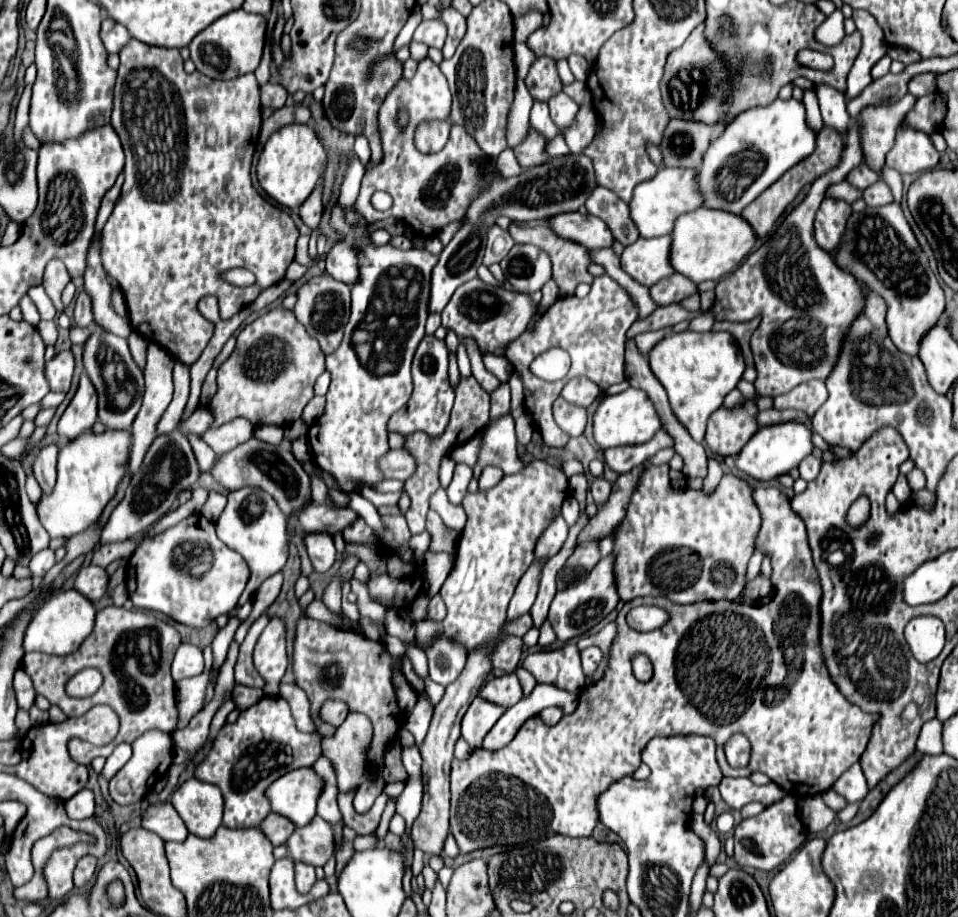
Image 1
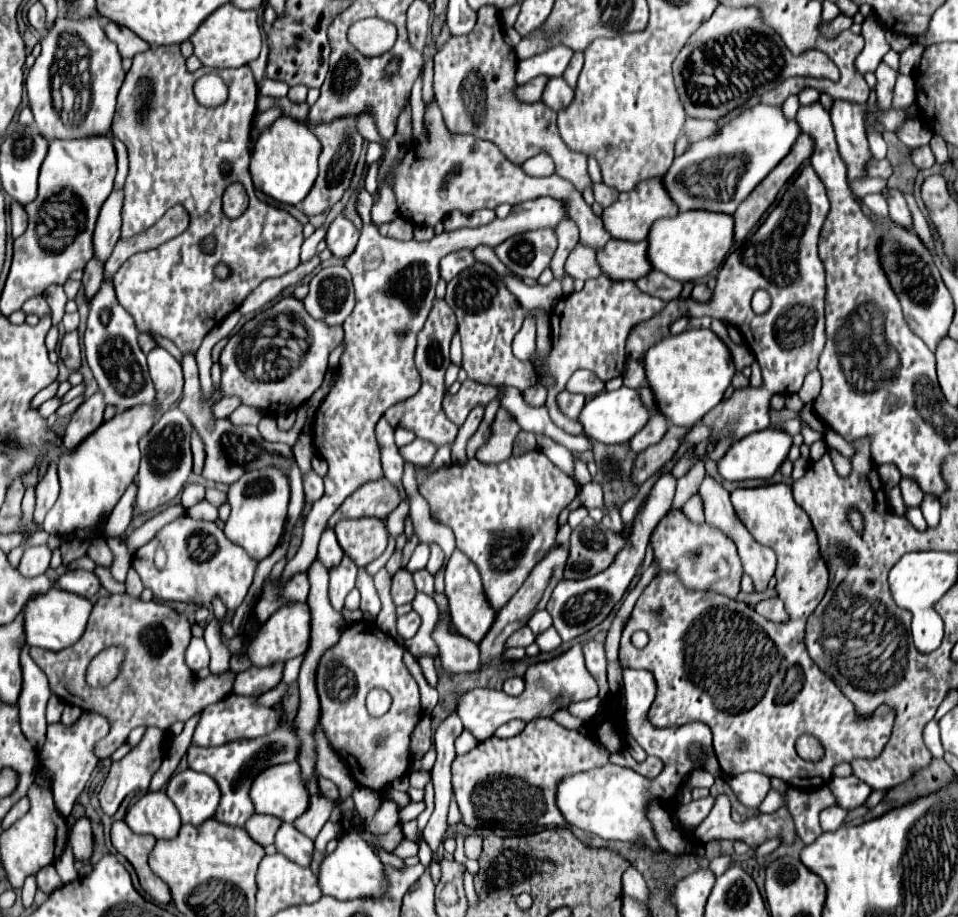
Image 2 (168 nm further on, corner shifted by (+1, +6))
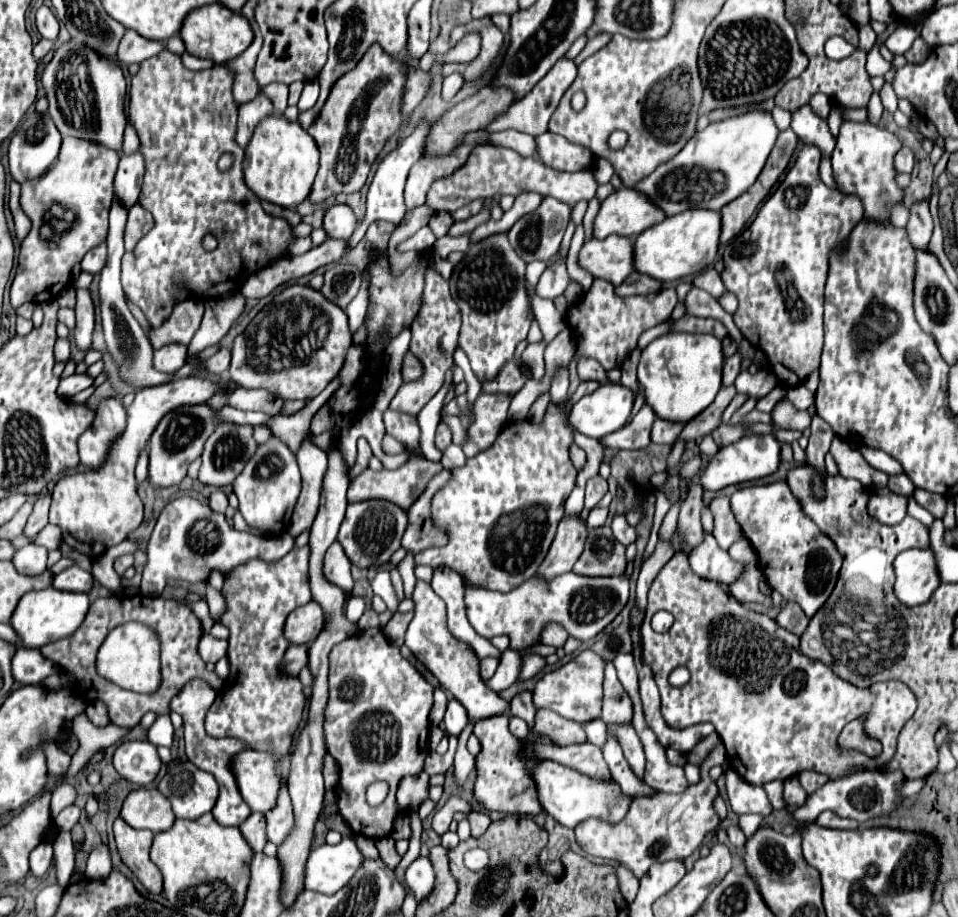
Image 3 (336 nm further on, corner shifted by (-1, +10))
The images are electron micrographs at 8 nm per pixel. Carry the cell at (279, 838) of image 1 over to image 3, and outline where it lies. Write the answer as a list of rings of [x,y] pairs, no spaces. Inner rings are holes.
[[[251,813],[251,815],[247,817],[247,821],[245,821],[239,829],[241,829],[245,841],[249,843],[249,847],[251,847],[255,853],[263,851],[263,847],[265,847],[265,843],[267,843],[265,817],[263,817],[263,813]]]

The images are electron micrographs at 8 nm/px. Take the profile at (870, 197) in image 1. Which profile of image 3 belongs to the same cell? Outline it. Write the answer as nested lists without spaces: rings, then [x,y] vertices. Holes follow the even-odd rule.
[[[927,201],[915,203],[911,207],[907,233],[909,233],[911,245],[917,251],[931,251],[929,241],[931,241],[931,235],[933,235],[933,217],[929,213],[929,203]]]

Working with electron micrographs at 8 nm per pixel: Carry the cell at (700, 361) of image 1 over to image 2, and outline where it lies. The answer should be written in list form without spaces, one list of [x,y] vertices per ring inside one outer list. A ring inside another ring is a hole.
[[[689,329],[679,335],[669,335],[651,347],[645,353],[645,371],[661,415],[689,429],[723,399],[735,375],[735,363],[729,347],[711,329]]]

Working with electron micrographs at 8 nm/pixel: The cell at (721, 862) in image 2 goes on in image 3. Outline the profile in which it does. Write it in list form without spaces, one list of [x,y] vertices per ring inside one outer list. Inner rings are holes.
[[[731,825],[729,829],[727,829],[727,833],[729,833],[729,841],[731,841],[731,845],[735,845],[737,849],[743,849],[743,843],[745,843],[745,835],[743,835],[743,831],[741,831],[741,827],[739,825]]]

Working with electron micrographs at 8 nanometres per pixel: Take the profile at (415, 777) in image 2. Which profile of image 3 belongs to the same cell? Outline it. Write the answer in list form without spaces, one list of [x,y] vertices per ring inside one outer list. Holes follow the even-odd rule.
[[[449,735],[449,751],[445,755],[437,755],[435,751],[427,757],[427,763],[425,763],[425,771],[429,775],[435,775],[435,773],[445,773],[451,763],[453,763],[453,757],[455,757],[455,749],[457,749],[457,737],[451,737]]]

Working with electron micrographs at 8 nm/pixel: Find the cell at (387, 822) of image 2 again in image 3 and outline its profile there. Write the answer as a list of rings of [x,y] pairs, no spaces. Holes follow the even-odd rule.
[[[423,771],[419,775],[409,775],[401,781],[399,789],[397,789],[397,799],[403,805],[421,805],[429,799],[427,795],[429,791],[429,775]]]

